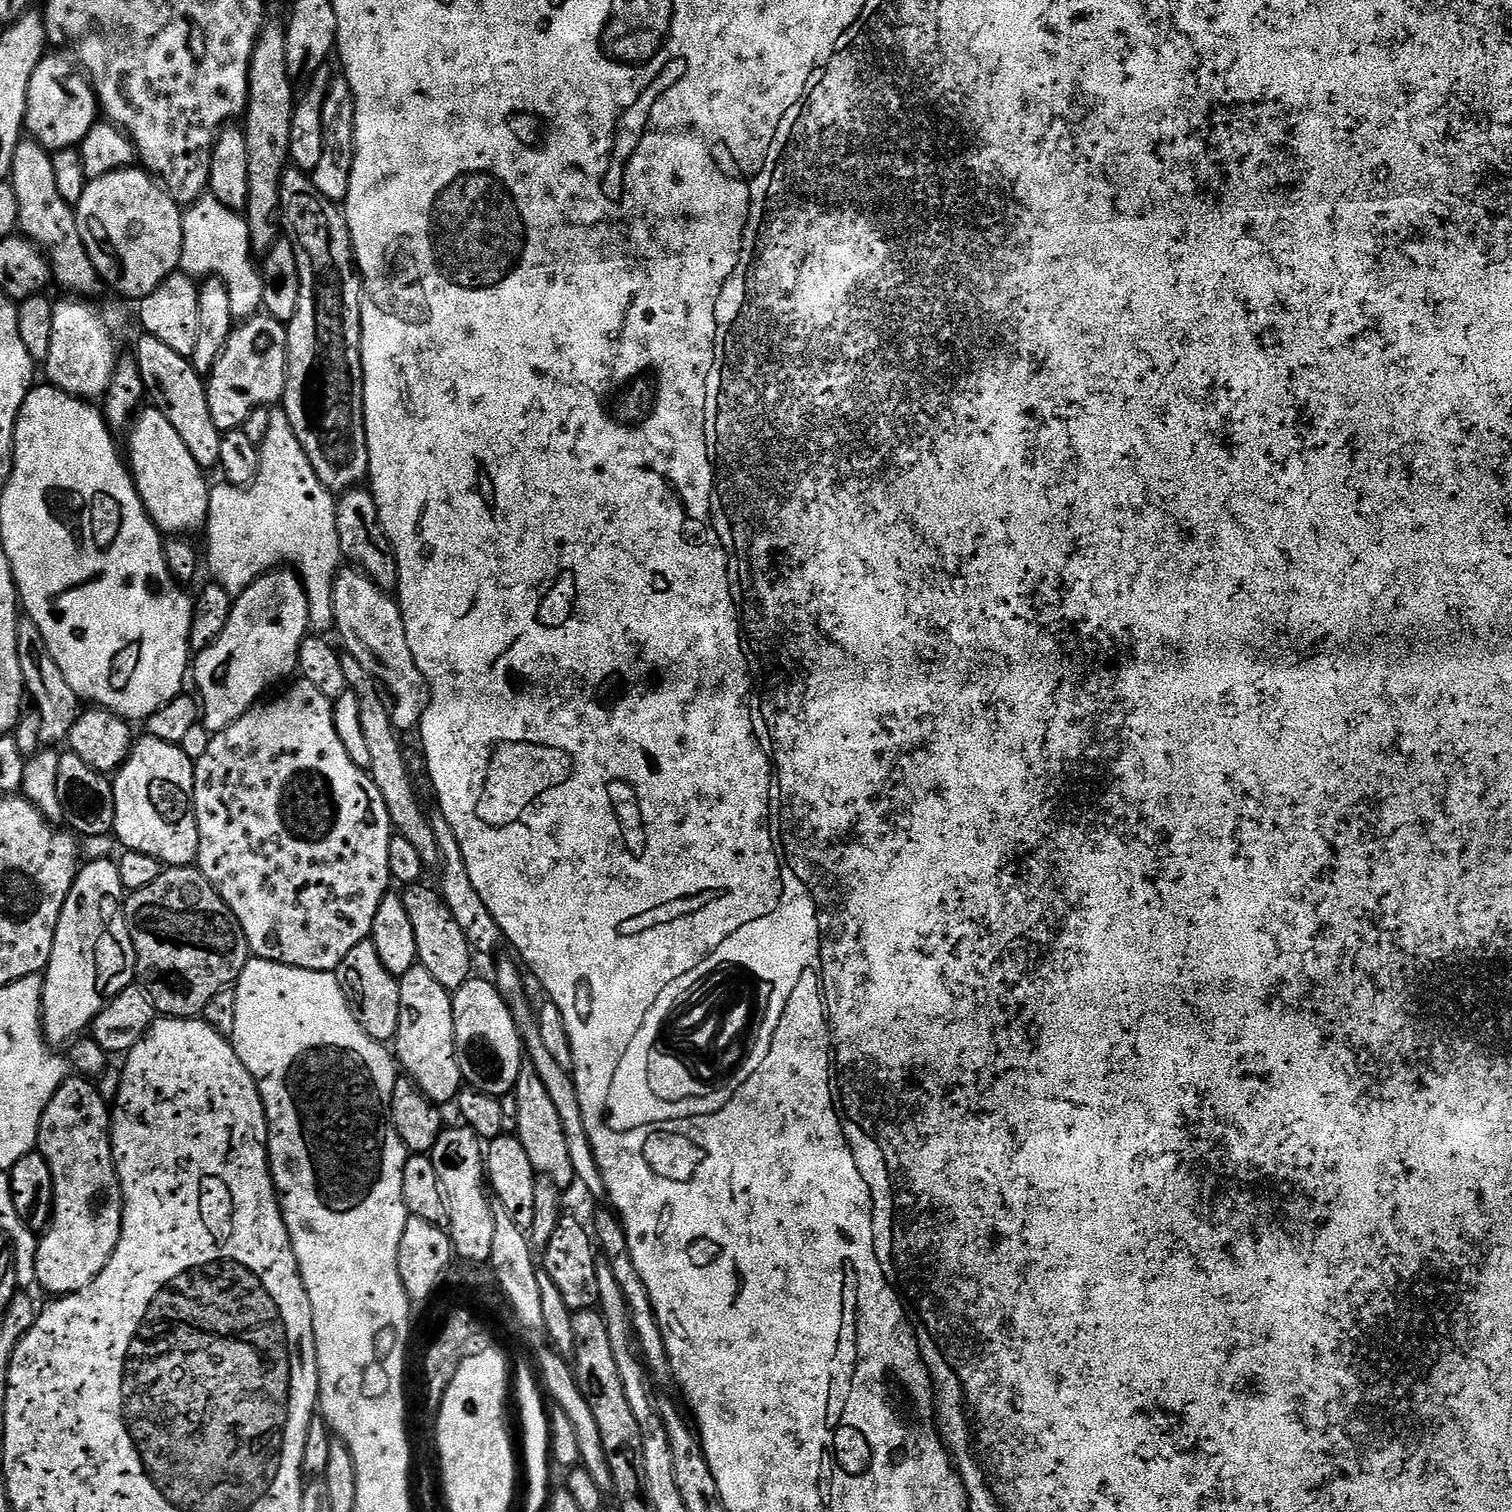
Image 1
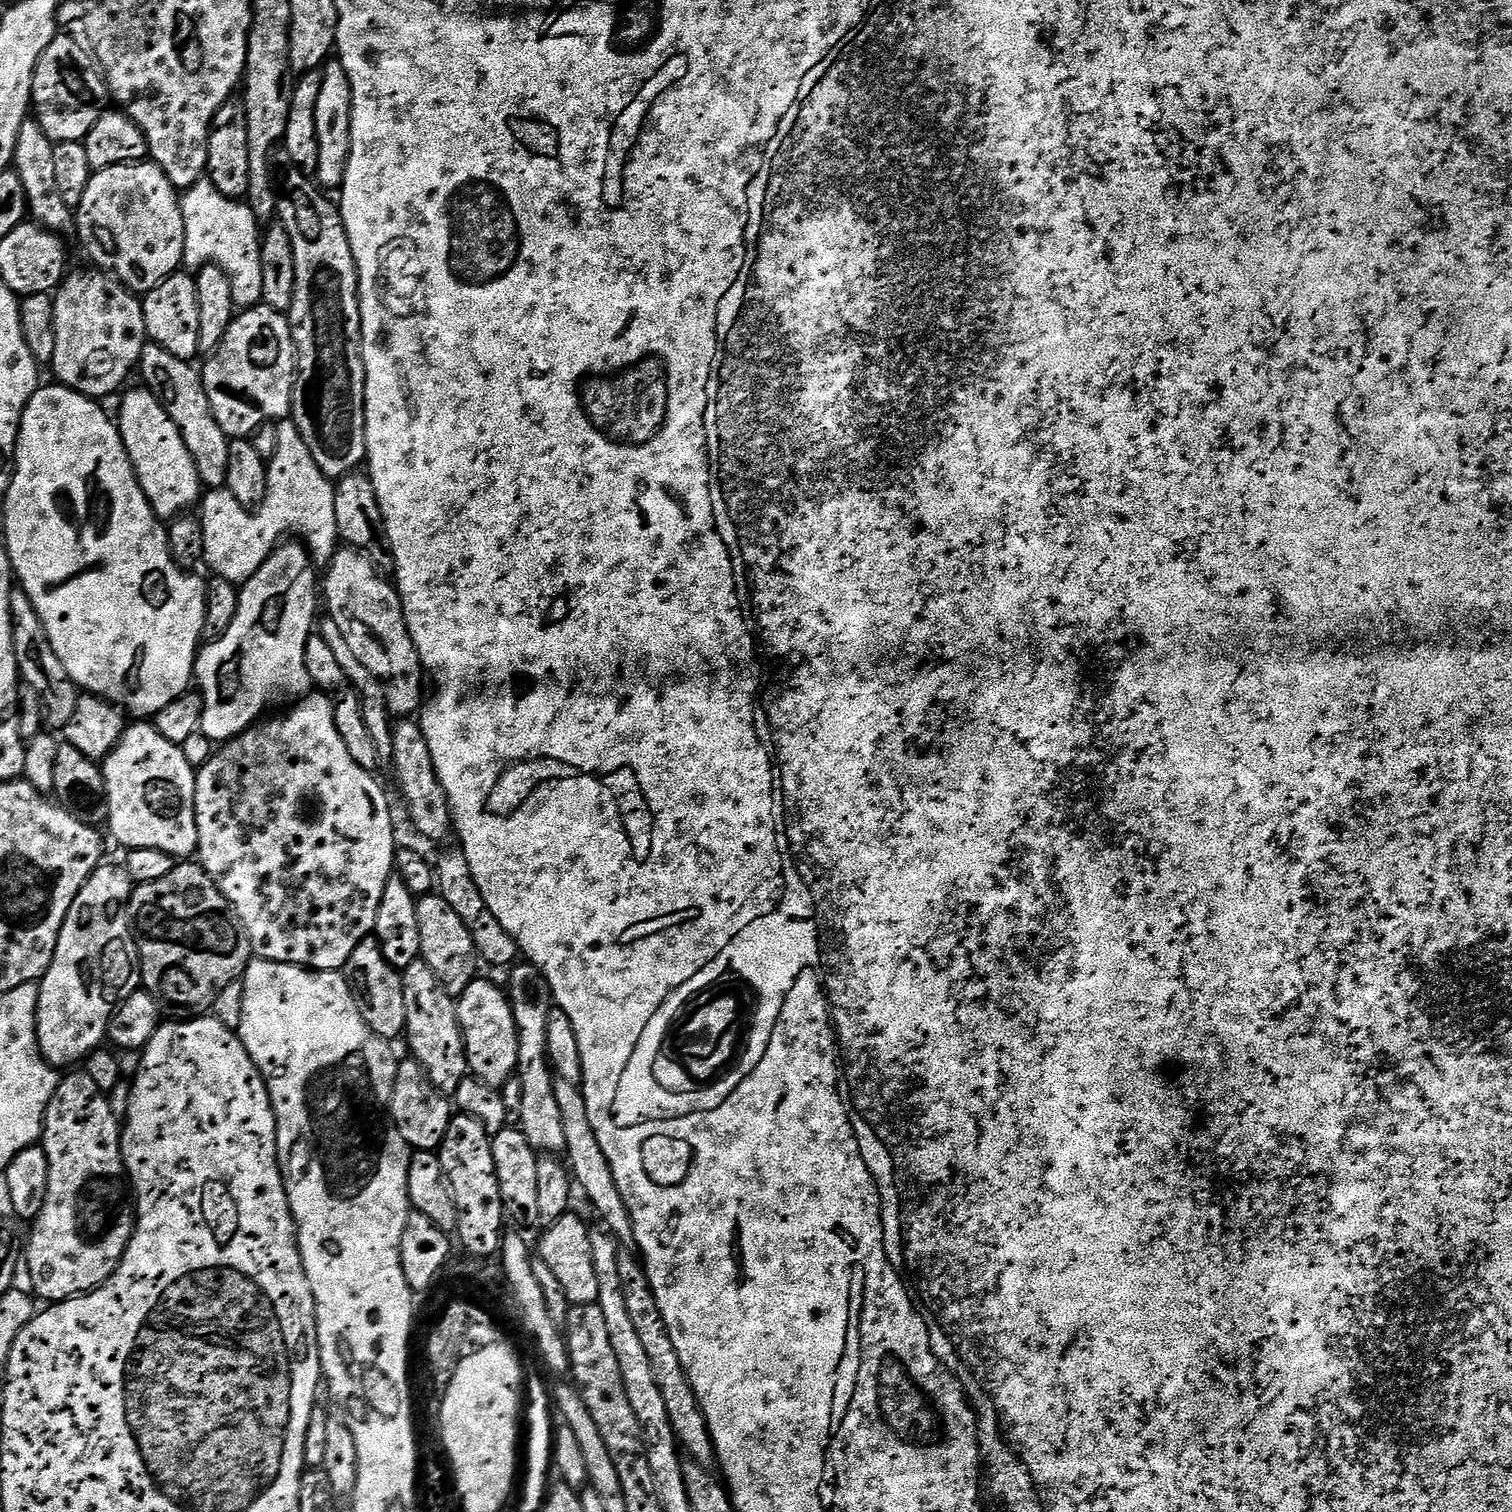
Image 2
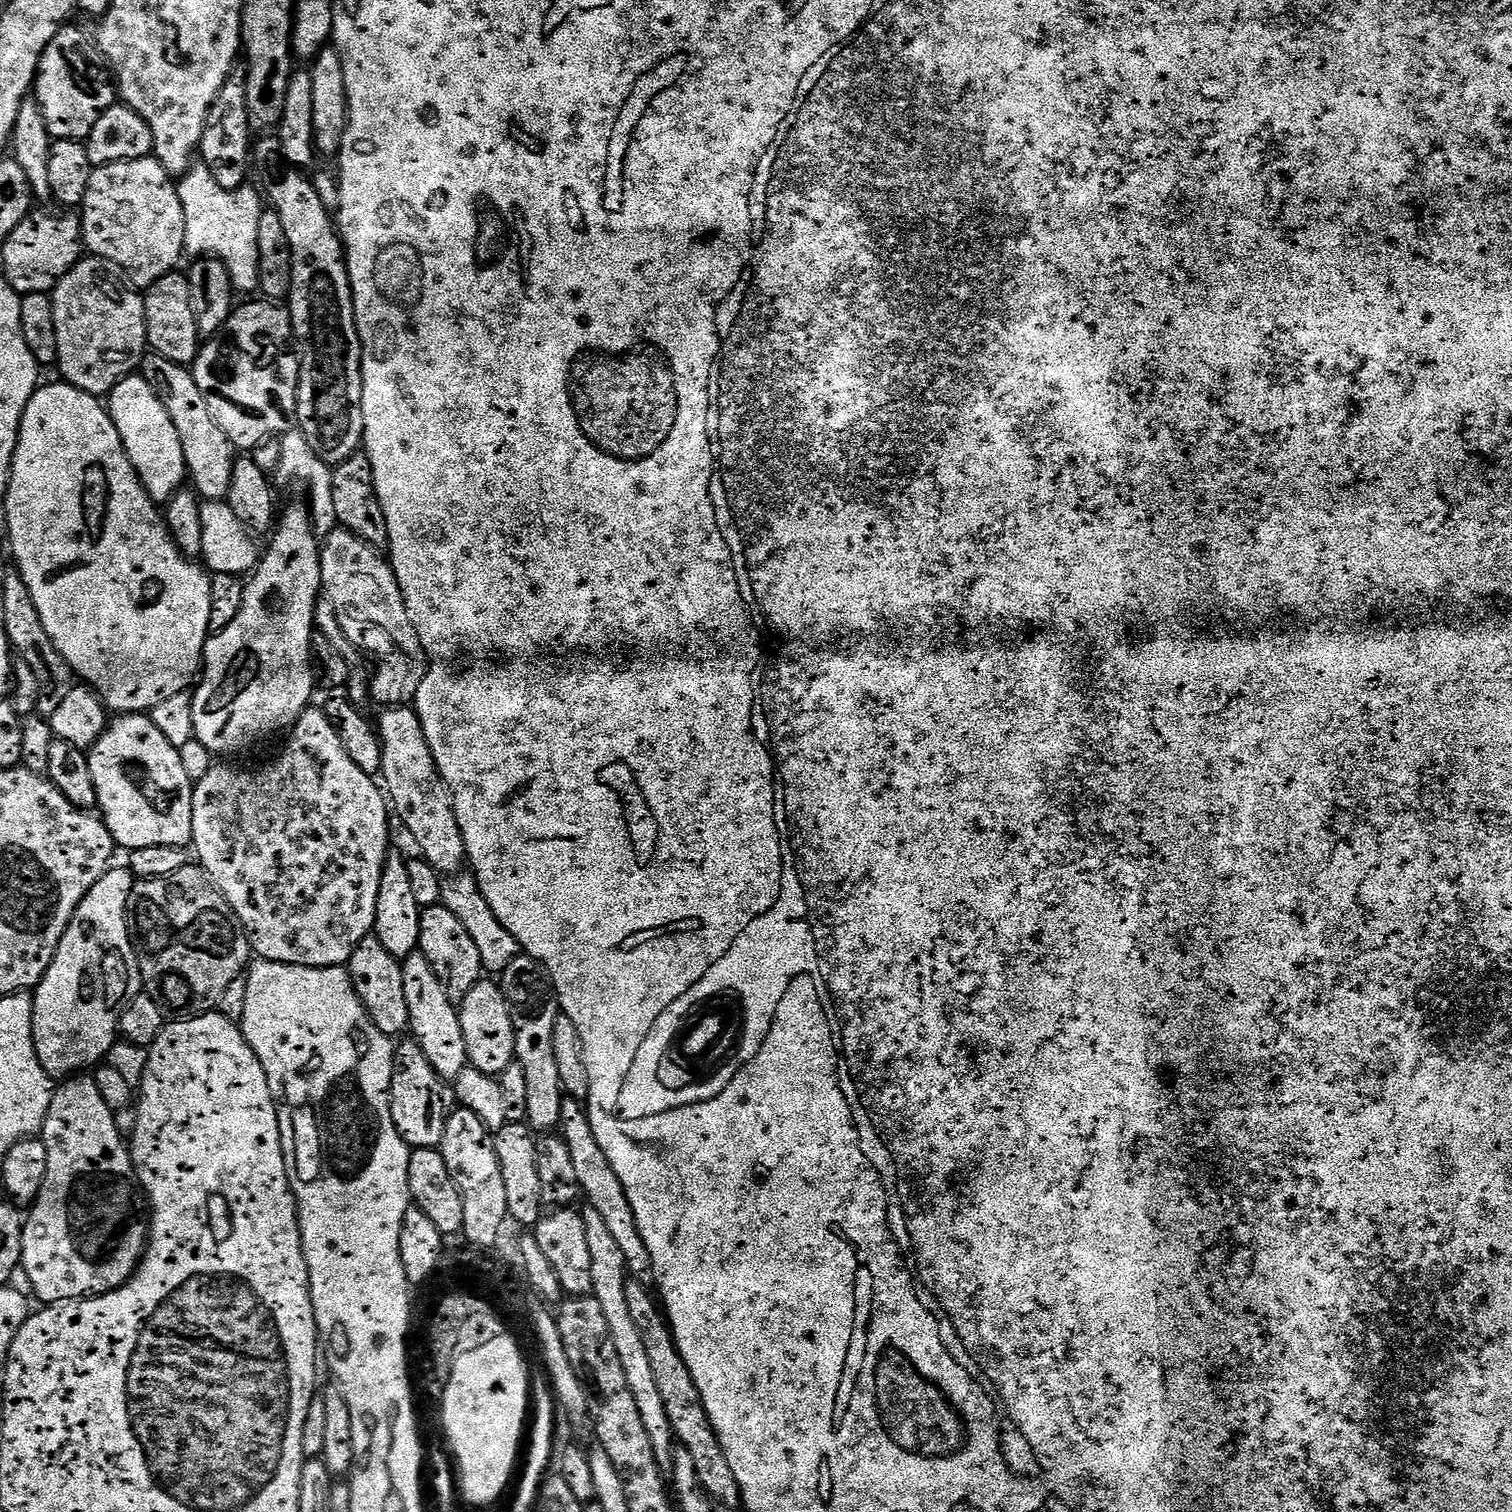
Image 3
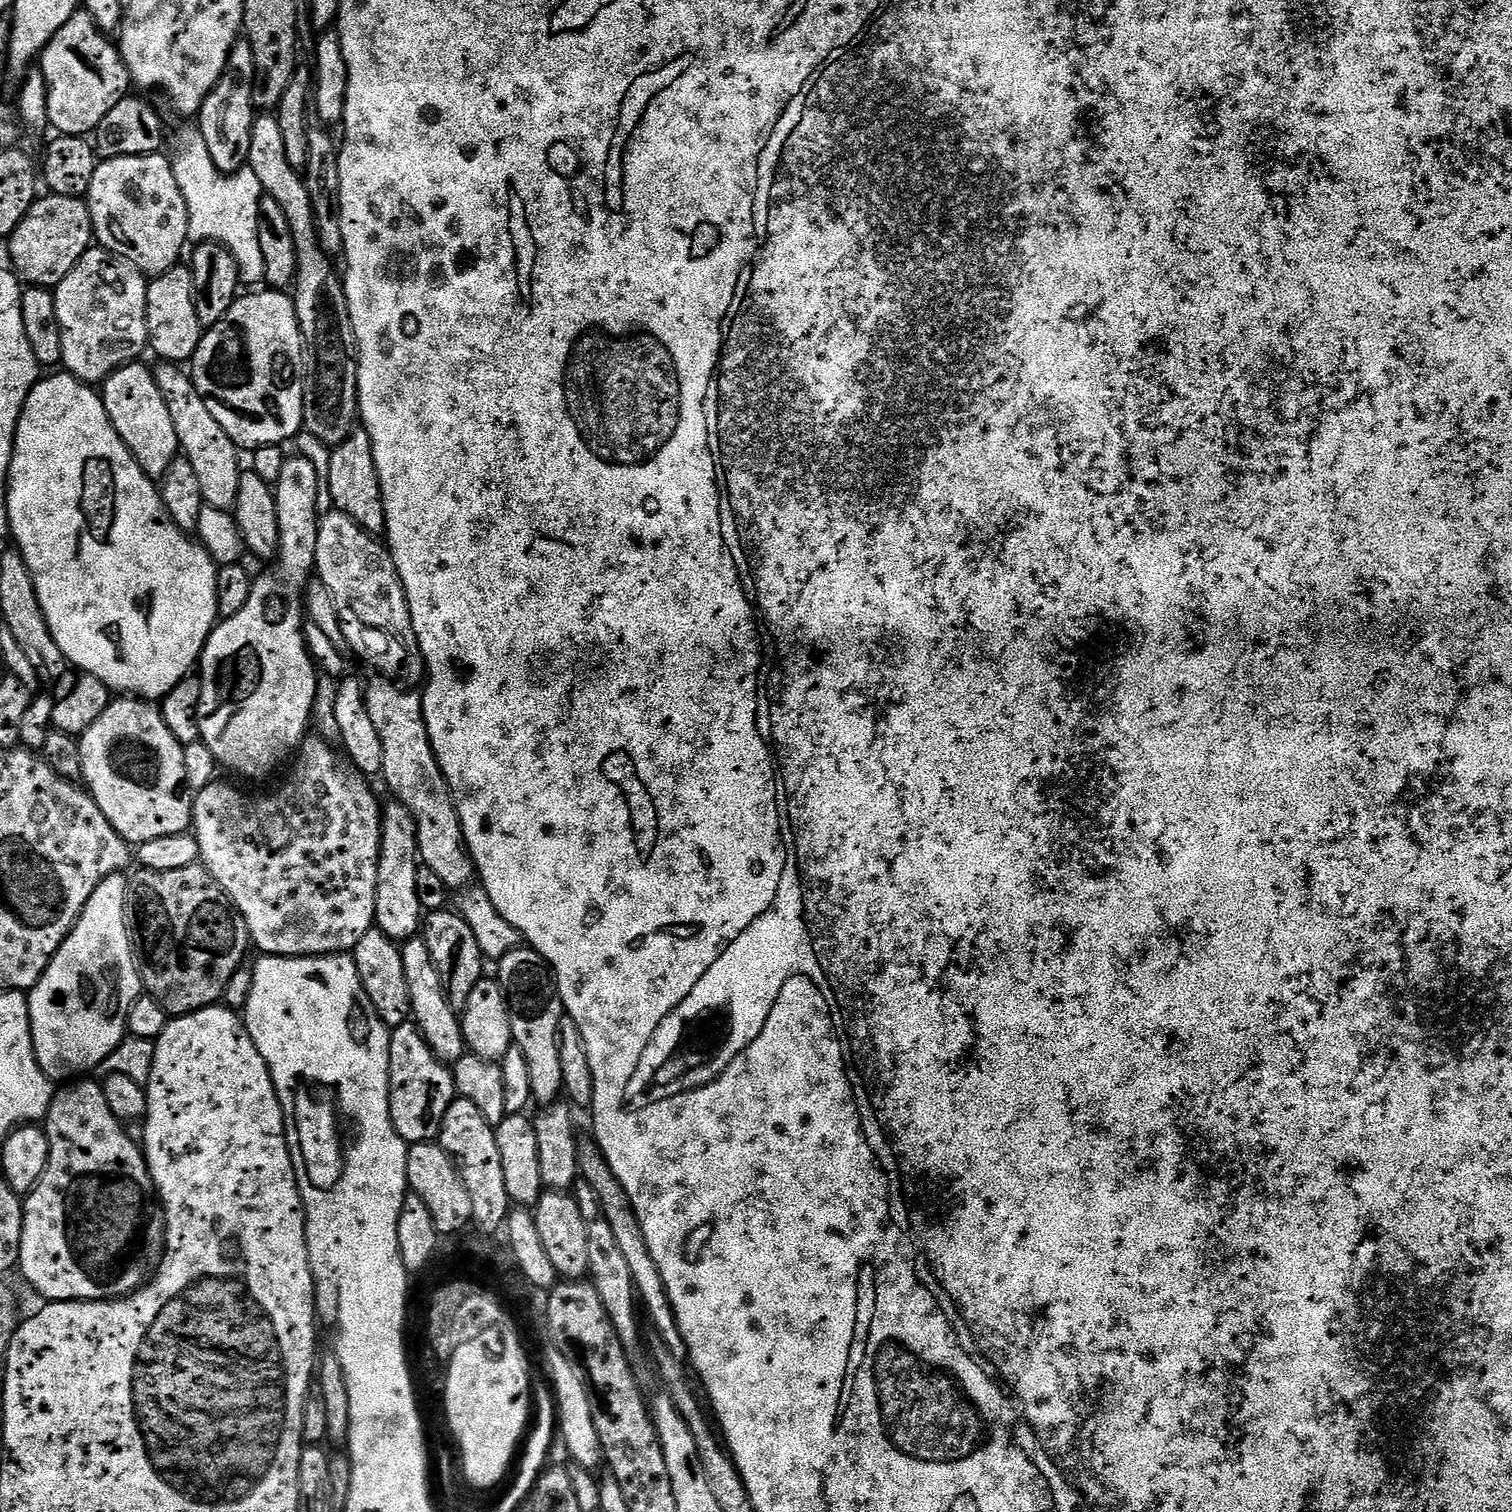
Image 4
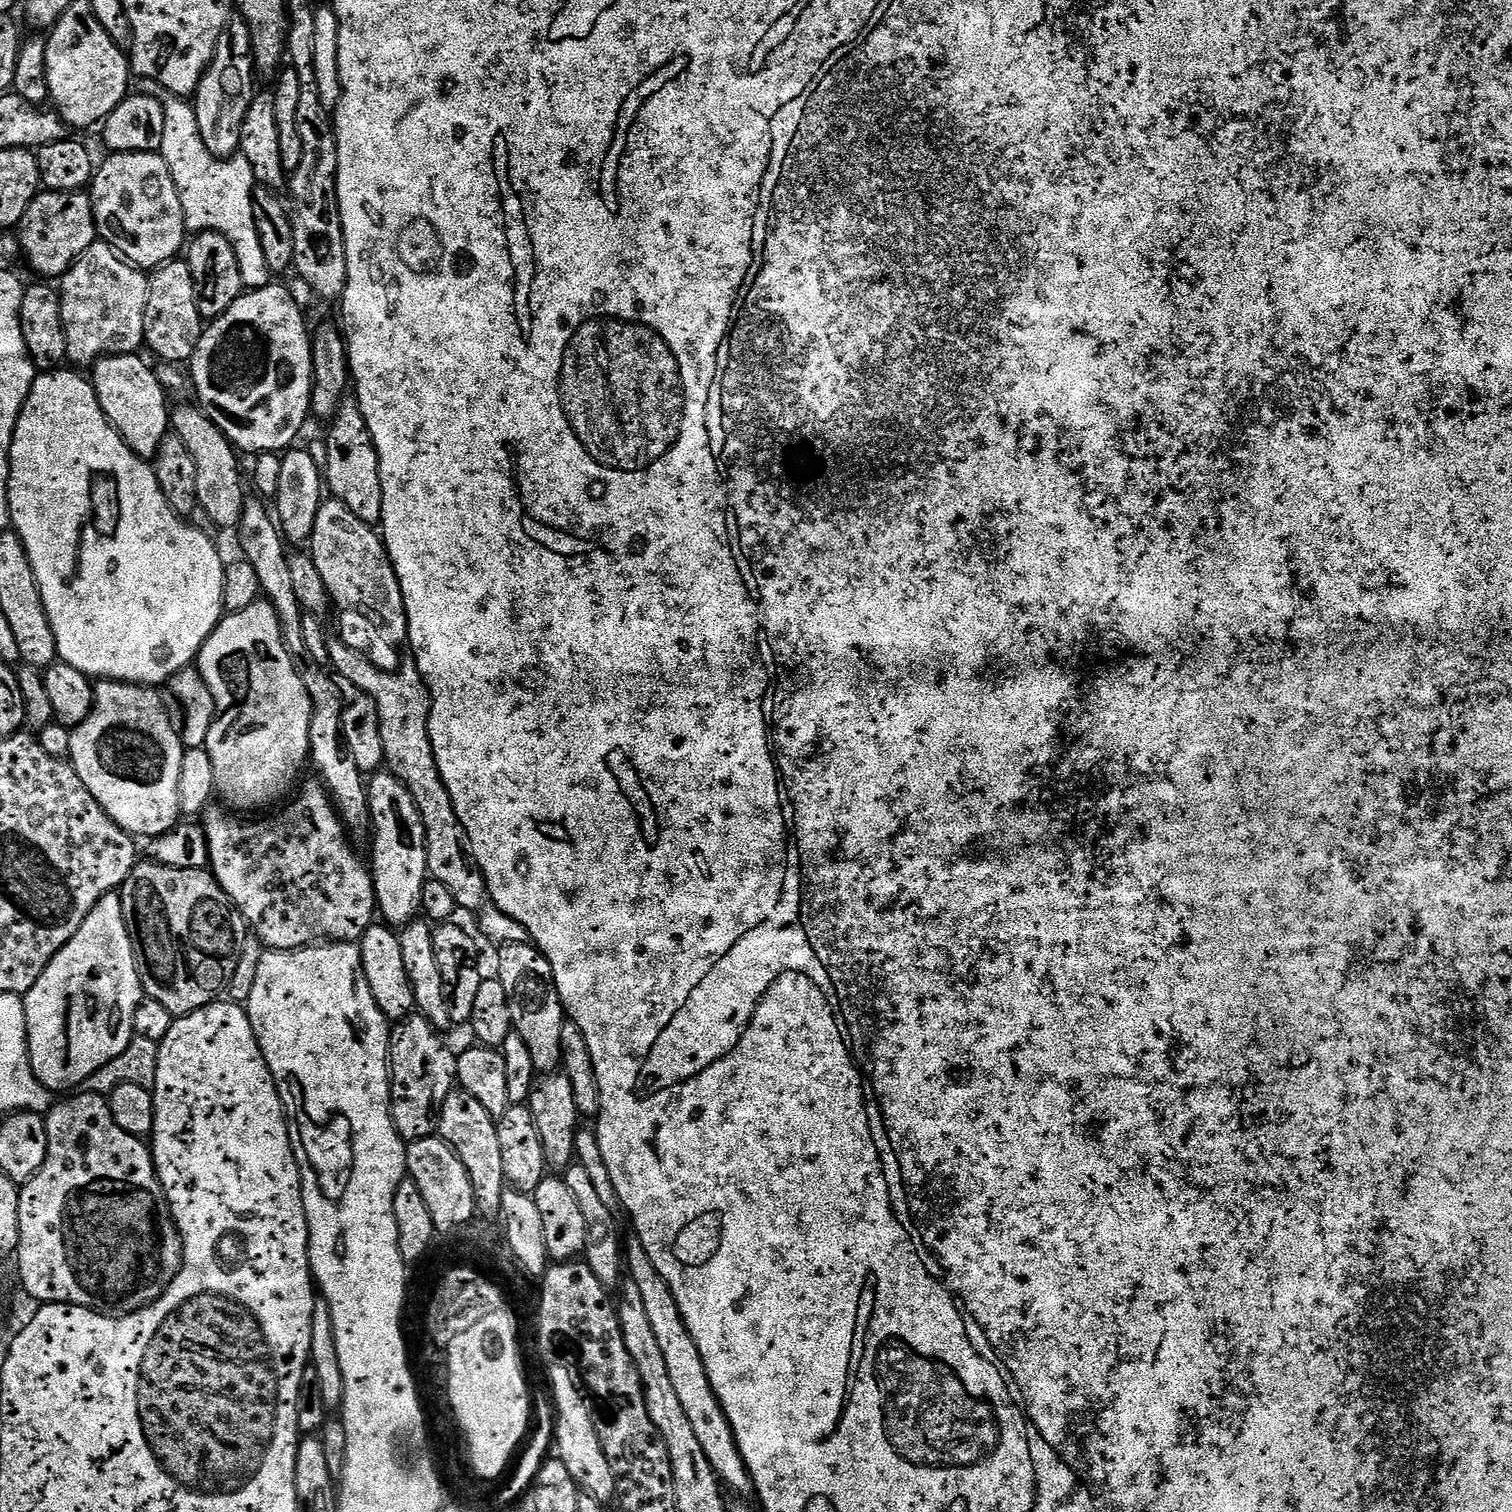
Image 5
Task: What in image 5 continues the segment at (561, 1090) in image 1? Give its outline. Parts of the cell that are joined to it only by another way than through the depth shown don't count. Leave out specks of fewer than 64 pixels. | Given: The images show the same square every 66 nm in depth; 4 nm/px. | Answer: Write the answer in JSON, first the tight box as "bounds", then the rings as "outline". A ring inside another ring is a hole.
{"bounds":[623,1234,753,1494],"outline":[[[635,1234],[627,1237],[626,1247],[623,1249],[623,1256],[626,1261],[626,1276],[633,1279],[639,1287],[639,1295],[643,1299],[643,1309],[646,1310],[647,1319],[651,1329],[654,1330],[655,1340],[666,1360],[667,1373],[670,1376],[671,1385],[682,1402],[682,1408],[686,1417],[690,1418],[690,1425],[694,1426],[694,1434],[706,1450],[706,1458],[710,1458],[710,1466],[716,1471],[721,1485],[725,1489],[733,1488],[733,1493],[748,1494],[753,1491],[752,1479],[748,1473],[748,1467],[744,1465],[742,1454],[736,1445],[736,1439],[732,1433],[730,1422],[710,1386],[710,1378],[706,1374],[706,1366],[702,1362],[702,1354],[682,1318],[682,1310],[678,1310],[678,1302],[662,1274],[650,1262],[650,1254],[646,1254],[646,1246]]]}

